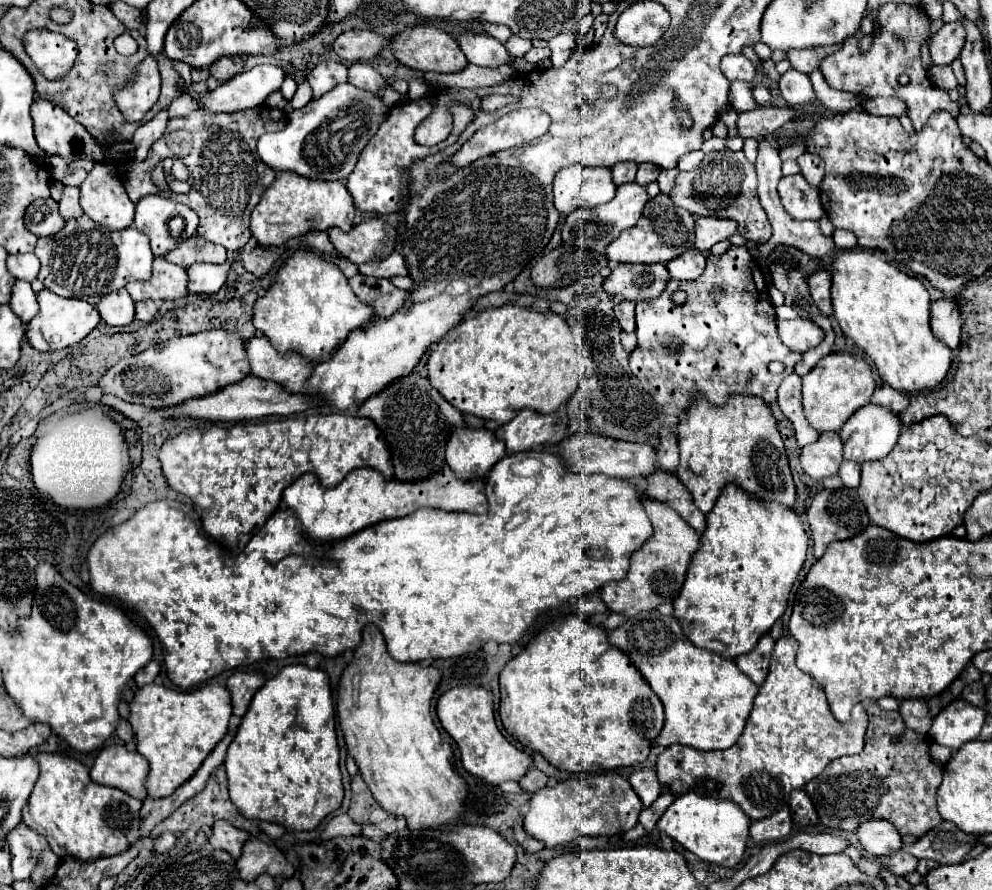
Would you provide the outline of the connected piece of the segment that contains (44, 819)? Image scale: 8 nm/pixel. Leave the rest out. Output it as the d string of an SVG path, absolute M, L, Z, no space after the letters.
M38 753L36 763L40 765L40 777L32 789L26 809L22 809L22 819L32 831L46 837L50 849L60 859L72 857L78 861L96 861L102 857L120 855L140 839L140 807L142 807L140 799L132 799L130 795L114 787L96 785L94 781L90 781L88 769L66 755Z

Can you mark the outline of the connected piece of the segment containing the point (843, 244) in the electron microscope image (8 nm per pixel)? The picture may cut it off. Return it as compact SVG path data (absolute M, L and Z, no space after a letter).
M836 229L834 235L832 235L832 239L834 239L834 243L836 243L838 249L852 249L852 247L856 247L854 233L844 231L844 229Z

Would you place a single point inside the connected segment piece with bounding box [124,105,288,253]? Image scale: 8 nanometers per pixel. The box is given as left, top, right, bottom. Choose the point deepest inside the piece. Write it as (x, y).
(222, 145)

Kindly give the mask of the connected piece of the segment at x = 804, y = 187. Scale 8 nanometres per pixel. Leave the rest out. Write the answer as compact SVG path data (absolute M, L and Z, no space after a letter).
M800 173L792 177L782 177L778 183L778 193L780 193L786 213L792 219L818 221L820 217L824 217L824 209L820 205L818 191L814 187L810 189L810 185L806 183L806 179Z

